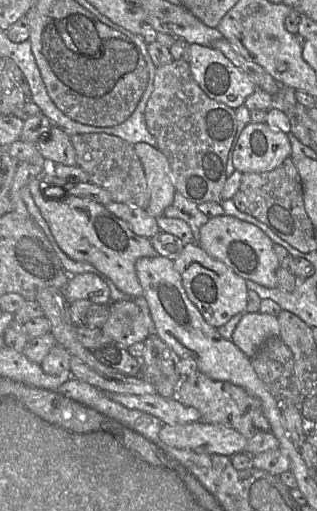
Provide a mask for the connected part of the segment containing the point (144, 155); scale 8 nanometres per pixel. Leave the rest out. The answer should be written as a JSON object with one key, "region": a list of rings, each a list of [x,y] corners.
{"region":[[[147,143],[134,145],[134,150],[142,163],[149,190],[146,211],[154,218],[161,217],[176,192],[169,162],[161,151]]]}

